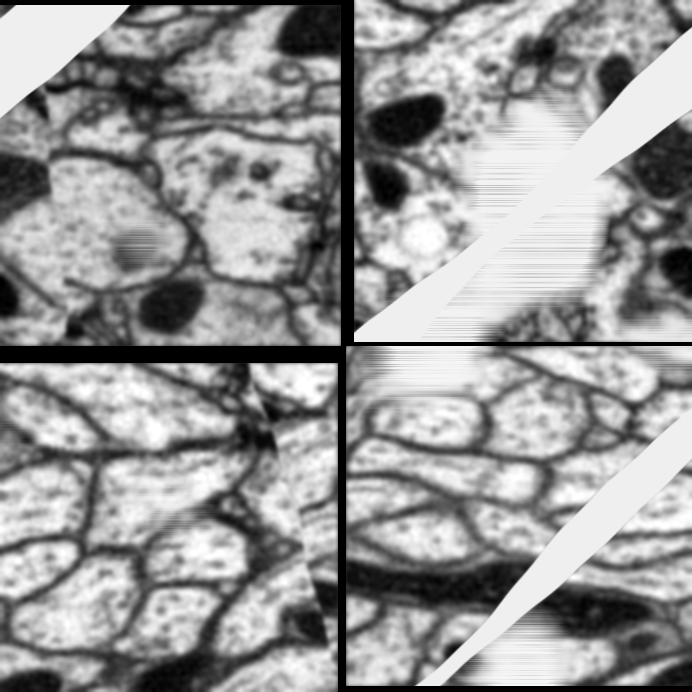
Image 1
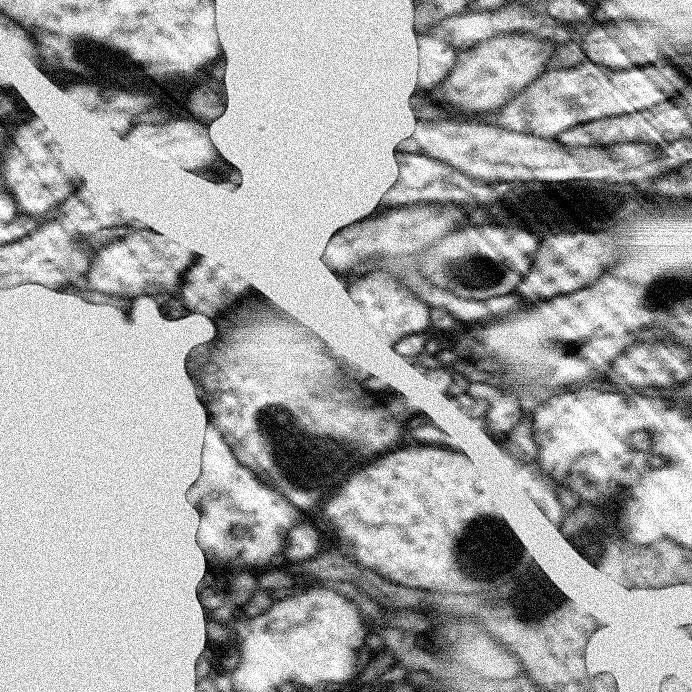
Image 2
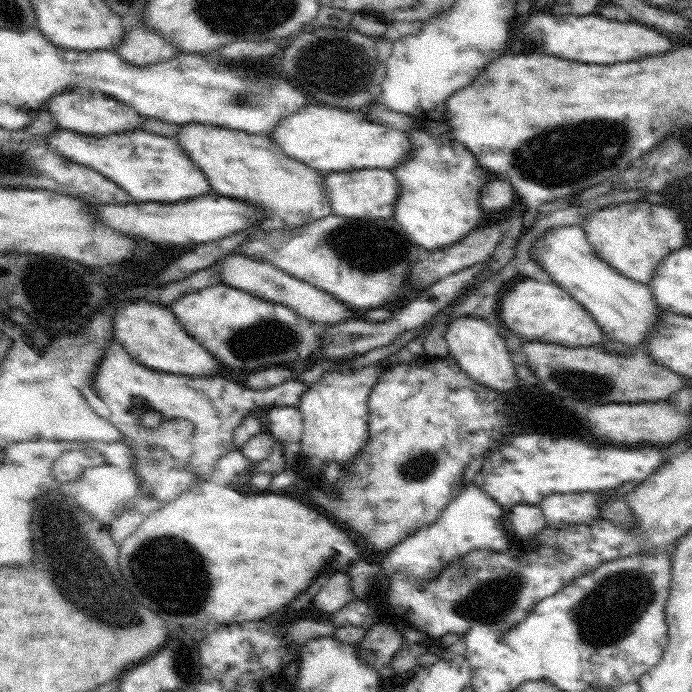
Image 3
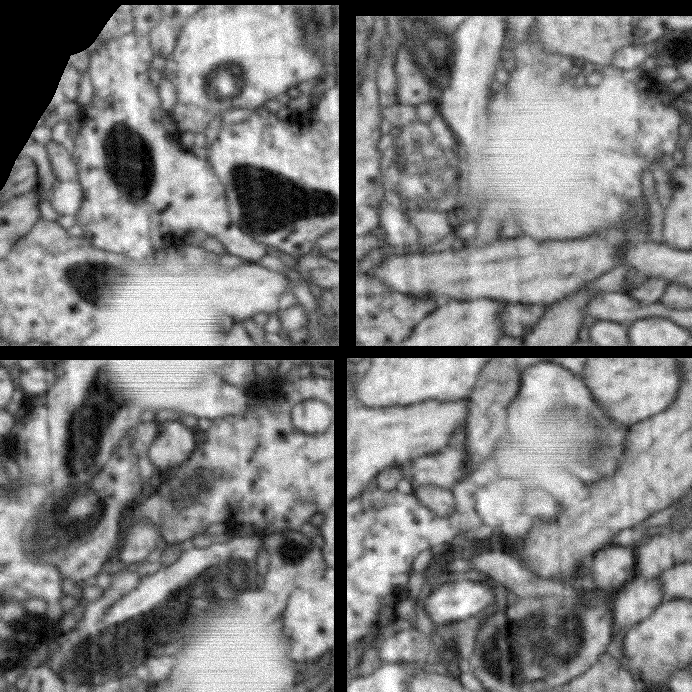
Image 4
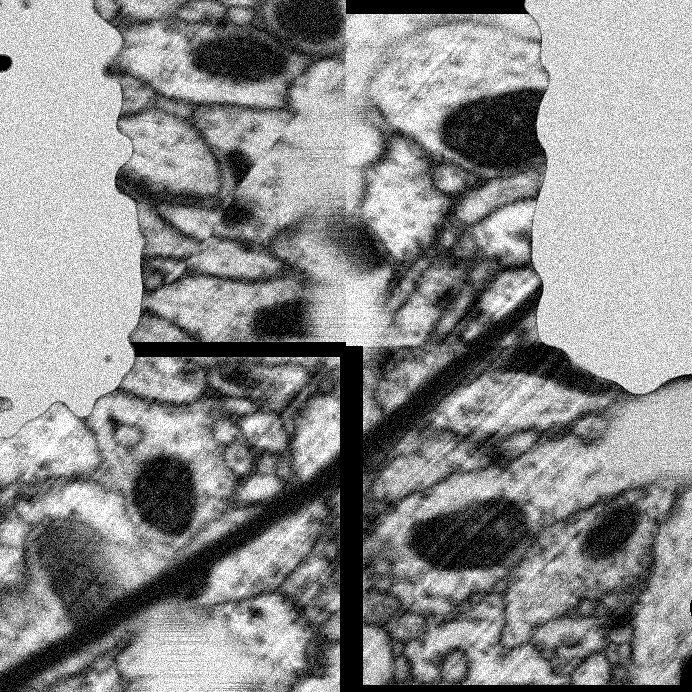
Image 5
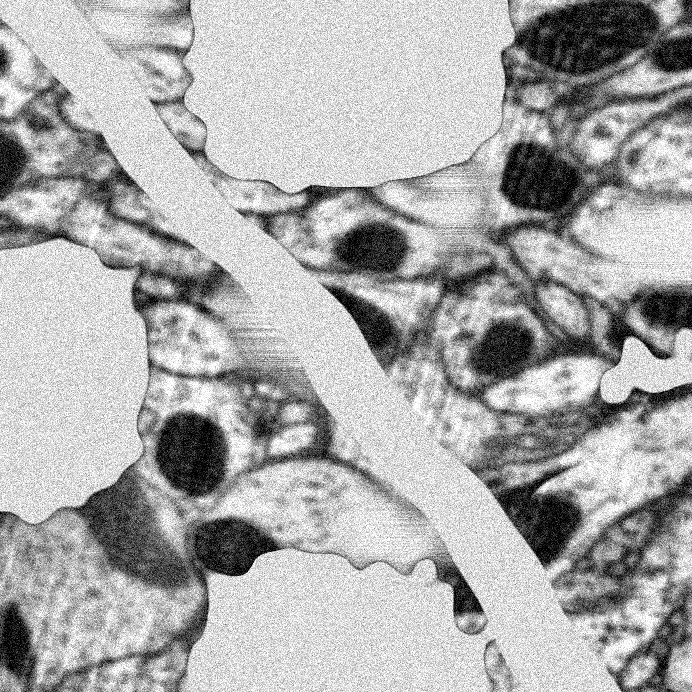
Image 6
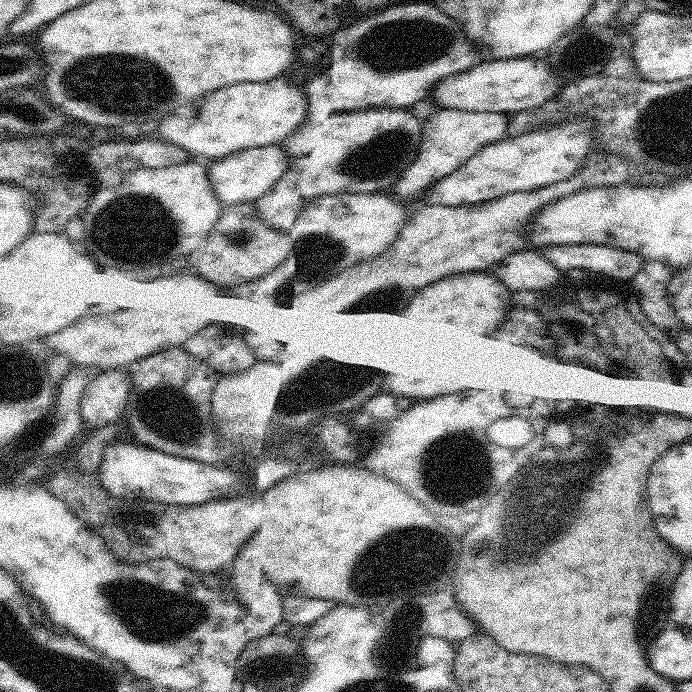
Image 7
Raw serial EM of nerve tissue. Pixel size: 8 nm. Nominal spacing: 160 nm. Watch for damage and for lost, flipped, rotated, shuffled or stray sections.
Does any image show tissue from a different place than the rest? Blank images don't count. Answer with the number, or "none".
4

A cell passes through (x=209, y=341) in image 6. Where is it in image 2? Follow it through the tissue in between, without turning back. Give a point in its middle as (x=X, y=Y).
(x=566, y=264)

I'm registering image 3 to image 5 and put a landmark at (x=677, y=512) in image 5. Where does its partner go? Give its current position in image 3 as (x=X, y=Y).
(x=684, y=587)

